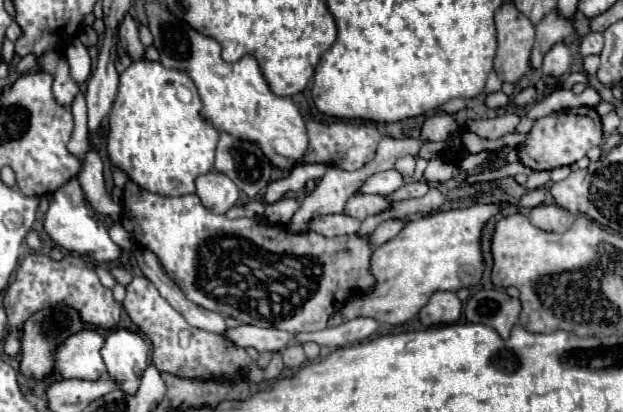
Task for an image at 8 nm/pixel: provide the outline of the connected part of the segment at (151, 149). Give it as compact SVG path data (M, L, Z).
M133 61L119 77L119 91L109 113L107 131L107 151L111 163L125 171L127 177L141 189L159 193L165 197L181 197L195 193L195 179L213 169L215 147L219 131L201 115L199 93L187 77L187 73L177 69L167 69L159 61Z

